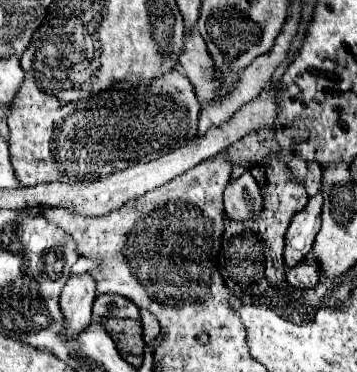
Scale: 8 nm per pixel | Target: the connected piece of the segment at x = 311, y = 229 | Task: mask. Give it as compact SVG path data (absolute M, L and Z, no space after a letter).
M317 193L315 197L309 199L309 203L305 205L305 209L301 209L285 235L285 265L293 267L297 261L303 261L307 257L307 253L313 247L313 239L319 231L321 225L321 205L323 205L323 197L321 193Z

